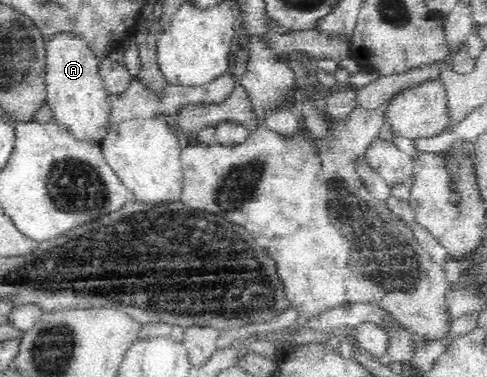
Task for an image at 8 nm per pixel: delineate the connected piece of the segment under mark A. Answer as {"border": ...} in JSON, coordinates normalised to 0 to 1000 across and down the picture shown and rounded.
{"border":[[[119,80],[97,101],[88,149],[94,268],[109,294],[111,316],[123,332],[140,337],[154,363],[205,382],[222,345],[222,334],[216,334],[218,241],[203,199],[205,156],[189,135],[185,114],[152,80]]]}

